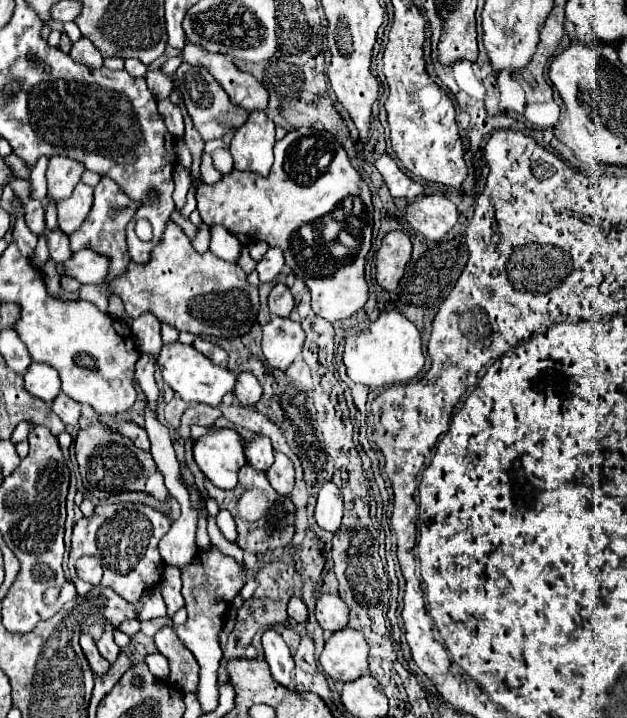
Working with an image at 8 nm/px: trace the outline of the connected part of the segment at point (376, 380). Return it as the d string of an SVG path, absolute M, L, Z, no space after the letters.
M381 312L381 316L365 330L349 336L343 348L343 364L347 368L347 376L369 388L379 388L385 384L409 382L417 376L425 364L421 352L421 336L411 320L407 320L399 312Z

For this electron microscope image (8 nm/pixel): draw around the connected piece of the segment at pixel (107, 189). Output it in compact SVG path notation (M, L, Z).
M101 178L101 182L95 186L95 202L93 202L93 208L91 208L89 216L85 218L81 228L69 236L73 252L77 252L81 248L91 248L91 250L107 254L111 258L109 274L105 279L107 283L123 274L125 266L129 262L127 244L125 244L125 226L127 226L127 220L131 220L137 206L139 206L139 202L133 204L111 178Z

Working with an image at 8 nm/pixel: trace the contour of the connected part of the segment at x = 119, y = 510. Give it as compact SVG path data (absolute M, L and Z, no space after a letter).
M99 504L95 508L93 516L87 516L87 518L83 516L73 526L69 570L71 570L71 580L77 586L77 592L83 596L89 592L89 584L83 582L75 572L75 562L81 556L89 554L89 556L95 556L101 560L101 566L103 566L101 586L115 590L127 602L137 602L147 588L161 582L163 560L159 556L157 544L169 528L171 528L169 516L153 510L151 506L145 506L145 504L141 504L141 506L137 506L137 504Z

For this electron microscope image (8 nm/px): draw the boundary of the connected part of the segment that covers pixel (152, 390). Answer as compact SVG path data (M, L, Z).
M143 354L137 364L135 364L135 378L141 386L141 390L145 392L145 396L149 398L151 402L151 410L155 412L155 404L157 404L157 386L155 386L155 378L153 378L153 370L155 370L155 358L153 356L147 356Z

